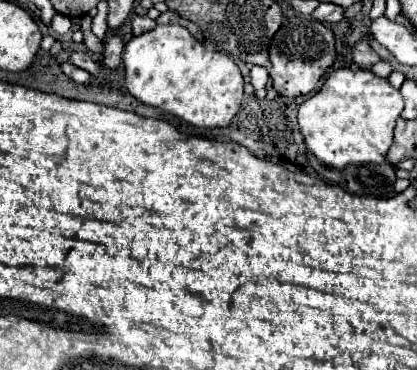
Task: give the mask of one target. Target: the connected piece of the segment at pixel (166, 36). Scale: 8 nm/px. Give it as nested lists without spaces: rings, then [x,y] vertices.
[[[163,26],[125,44],[125,86],[143,104],[161,108],[199,128],[225,128],[243,100],[243,74],[223,52],[207,50],[183,26]]]

